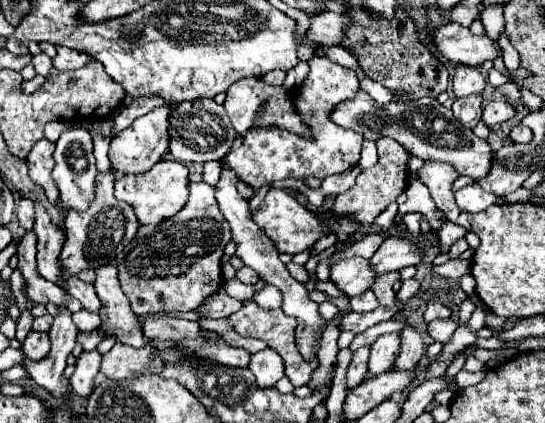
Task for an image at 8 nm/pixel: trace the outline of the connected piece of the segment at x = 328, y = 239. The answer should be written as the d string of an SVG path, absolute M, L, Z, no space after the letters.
M325 233L325 235L313 245L313 253L311 253L311 255L317 255L319 251L323 251L323 249L335 245L335 241L337 241L337 235L335 235L335 233Z

